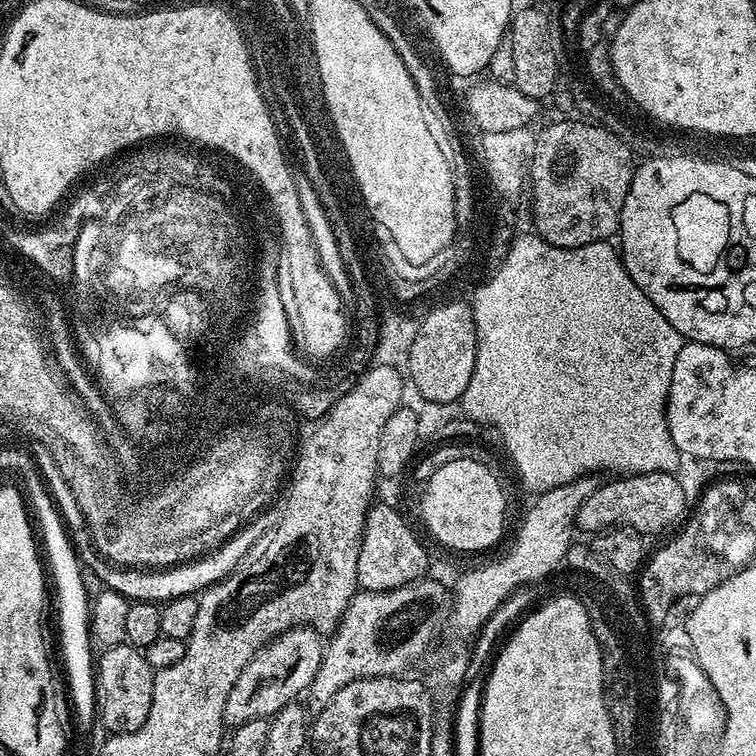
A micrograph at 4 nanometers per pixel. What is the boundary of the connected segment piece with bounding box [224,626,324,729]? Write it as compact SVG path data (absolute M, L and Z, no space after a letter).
M307 626L283 632L262 650L258 650L258 654L254 654L254 658L246 666L246 670L238 674L238 682L230 686L224 711L225 725L233 729L242 726L242 722L268 720L275 716L278 710L282 710L282 706L293 703L314 681L314 674L318 674L323 653L321 633Z

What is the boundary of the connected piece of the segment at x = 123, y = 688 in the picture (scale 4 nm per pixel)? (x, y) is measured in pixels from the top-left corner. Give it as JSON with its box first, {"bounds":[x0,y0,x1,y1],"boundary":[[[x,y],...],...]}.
{"bounds":[95,644,156,733],"boundary":[[[115,644],[99,653],[95,665],[95,711],[104,723],[105,733],[133,732],[150,718],[150,702],[154,702],[154,678],[156,673],[146,662],[143,651],[131,644]]]}

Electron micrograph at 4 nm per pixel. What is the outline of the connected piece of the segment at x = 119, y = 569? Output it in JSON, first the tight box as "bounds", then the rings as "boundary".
{"bounds":[95,514,263,602],"boundary":[[[256,514],[253,518],[250,529],[244,528],[241,532],[236,532],[224,545],[220,548],[217,556],[203,556],[197,559],[197,566],[191,570],[172,572],[172,575],[162,576],[146,576],[141,570],[129,570],[124,566],[117,566],[106,560],[96,573],[95,579],[100,579],[105,589],[113,592],[121,592],[123,596],[127,596],[129,601],[151,600],[153,602],[163,602],[172,600],[176,596],[190,596],[199,593],[201,590],[221,581],[225,576],[229,575],[243,561],[246,550],[253,545],[253,539],[257,538],[261,533],[263,517]]]}

